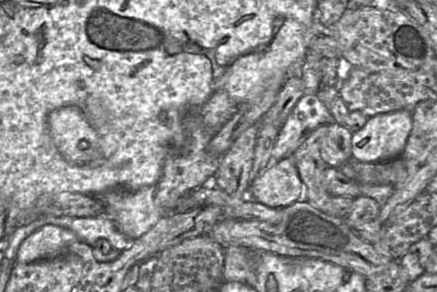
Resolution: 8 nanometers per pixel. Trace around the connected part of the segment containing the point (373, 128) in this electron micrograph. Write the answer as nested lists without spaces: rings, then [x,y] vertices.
[[[402,109],[380,113],[368,118],[351,139],[352,159],[359,162],[377,163],[400,156],[412,128],[412,112]]]

